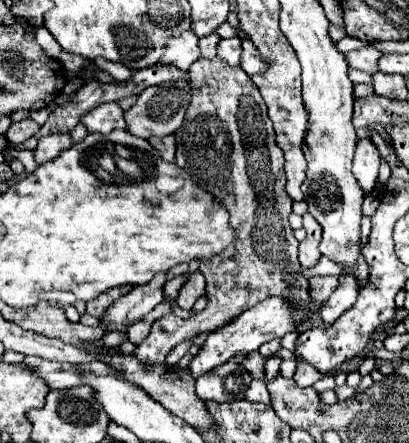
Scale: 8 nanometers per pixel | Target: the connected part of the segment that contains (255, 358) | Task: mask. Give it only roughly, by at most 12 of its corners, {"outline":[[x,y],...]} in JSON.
{"outline":[[256,350],[242,366],[256,380],[266,378],[266,358]]}

